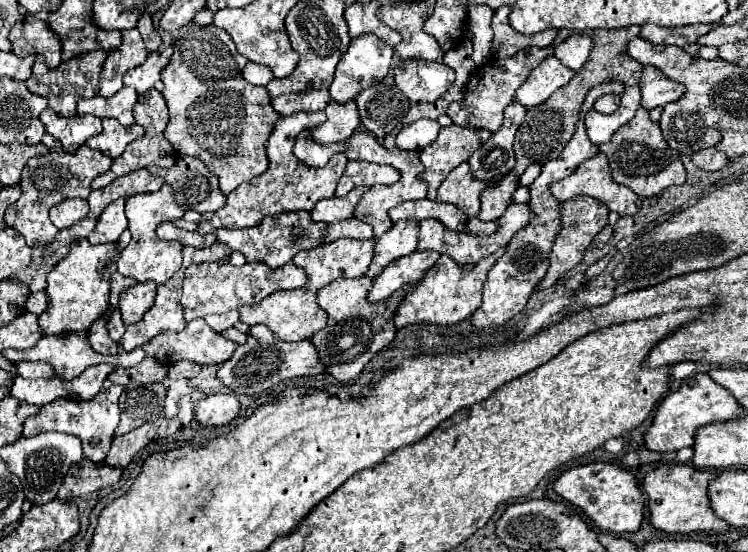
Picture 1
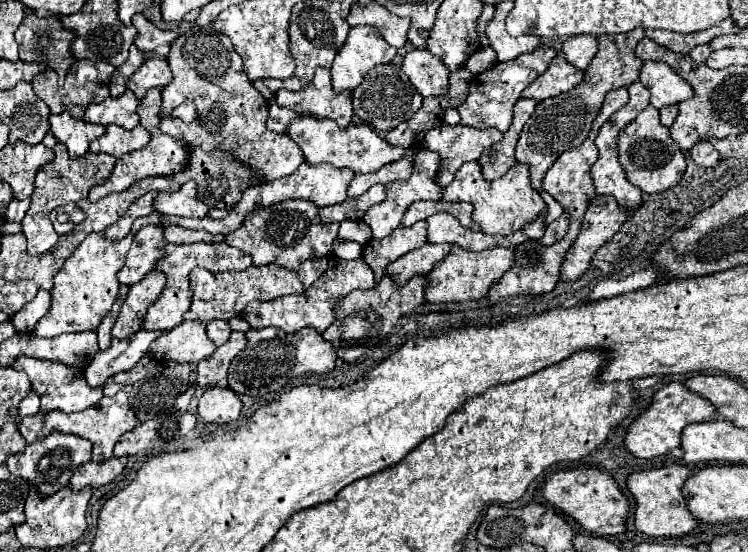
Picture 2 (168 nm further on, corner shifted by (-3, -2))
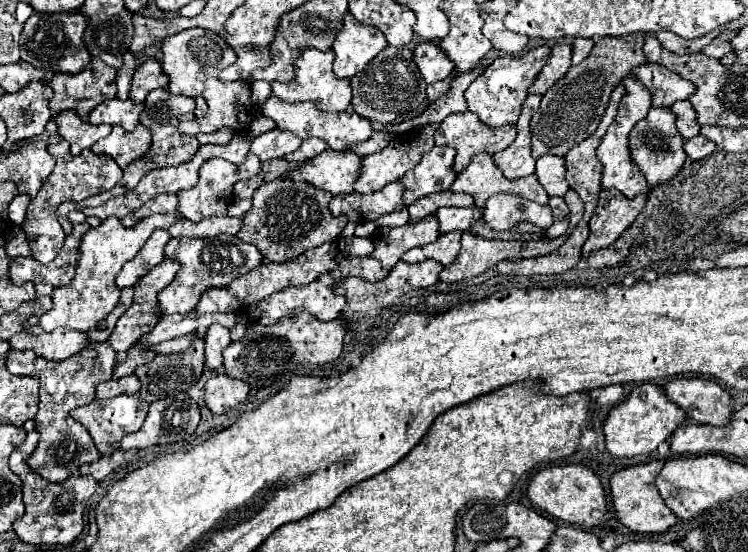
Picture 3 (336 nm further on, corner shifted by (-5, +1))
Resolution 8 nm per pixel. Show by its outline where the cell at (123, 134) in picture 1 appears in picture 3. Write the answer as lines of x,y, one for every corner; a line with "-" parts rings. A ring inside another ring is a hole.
137,125
135,131
125,131
121,127
113,127
111,135
97,141
91,151
109,155
119,167
127,167
149,151
151,133
145,125

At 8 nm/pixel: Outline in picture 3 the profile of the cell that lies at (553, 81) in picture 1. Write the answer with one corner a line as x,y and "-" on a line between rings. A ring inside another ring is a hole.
555,43
551,49
551,57
547,65
539,71
537,79
529,87
529,93
545,93
557,79
565,75
571,65
571,45
569,43

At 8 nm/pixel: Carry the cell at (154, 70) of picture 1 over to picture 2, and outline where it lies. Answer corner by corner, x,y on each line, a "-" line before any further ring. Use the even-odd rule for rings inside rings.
147,58
143,66
127,80
127,88
133,90
137,98
143,98
151,88
163,88
171,82
169,64
161,58

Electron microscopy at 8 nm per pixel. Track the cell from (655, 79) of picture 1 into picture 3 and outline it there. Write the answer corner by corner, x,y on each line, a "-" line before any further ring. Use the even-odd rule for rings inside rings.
657,63
639,65
631,75
649,89
653,107
671,107
675,101
683,101
695,93
695,85
691,81

